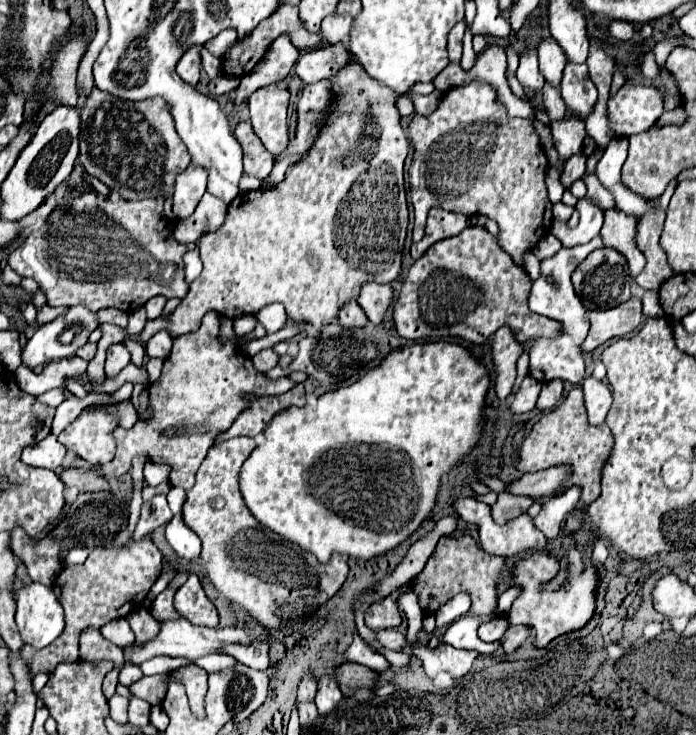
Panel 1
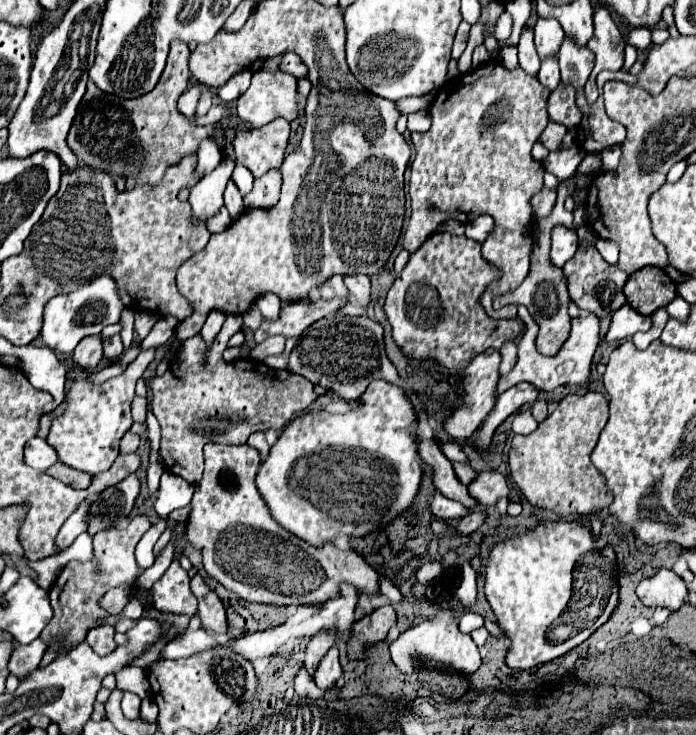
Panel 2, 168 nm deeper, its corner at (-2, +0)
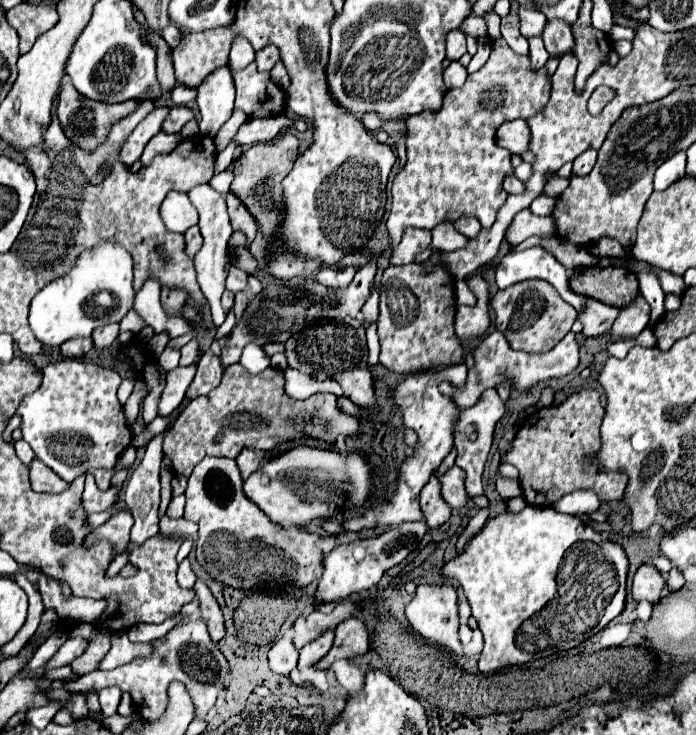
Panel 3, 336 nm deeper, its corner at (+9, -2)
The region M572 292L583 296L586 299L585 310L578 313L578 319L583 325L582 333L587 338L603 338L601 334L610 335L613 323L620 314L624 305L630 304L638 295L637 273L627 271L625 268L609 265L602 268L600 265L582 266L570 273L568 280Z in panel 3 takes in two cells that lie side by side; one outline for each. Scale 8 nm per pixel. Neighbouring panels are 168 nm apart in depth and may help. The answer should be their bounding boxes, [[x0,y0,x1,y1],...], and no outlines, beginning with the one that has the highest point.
[[568,265,638,309],[578,298,620,339]]

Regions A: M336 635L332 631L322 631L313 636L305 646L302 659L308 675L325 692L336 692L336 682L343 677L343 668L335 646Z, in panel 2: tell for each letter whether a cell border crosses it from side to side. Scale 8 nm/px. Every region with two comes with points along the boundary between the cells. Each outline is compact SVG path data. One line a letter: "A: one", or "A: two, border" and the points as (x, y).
A: two, border (334, 644), (319, 661), (313, 677)

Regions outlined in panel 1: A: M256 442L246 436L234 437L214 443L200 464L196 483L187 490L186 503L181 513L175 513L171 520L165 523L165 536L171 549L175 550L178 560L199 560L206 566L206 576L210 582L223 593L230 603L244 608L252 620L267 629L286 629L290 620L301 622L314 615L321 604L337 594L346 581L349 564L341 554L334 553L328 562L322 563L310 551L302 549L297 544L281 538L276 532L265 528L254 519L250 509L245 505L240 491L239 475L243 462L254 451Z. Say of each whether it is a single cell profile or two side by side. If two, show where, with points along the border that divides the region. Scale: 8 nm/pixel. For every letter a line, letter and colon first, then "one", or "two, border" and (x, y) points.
A: two, border (182, 513), (183, 522), (200, 541), (199, 560)

